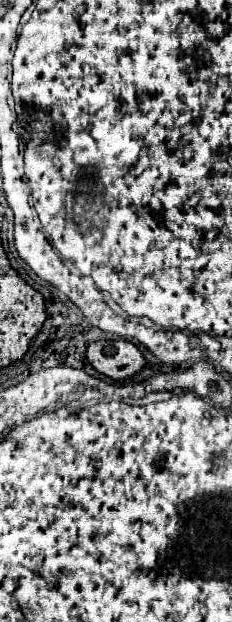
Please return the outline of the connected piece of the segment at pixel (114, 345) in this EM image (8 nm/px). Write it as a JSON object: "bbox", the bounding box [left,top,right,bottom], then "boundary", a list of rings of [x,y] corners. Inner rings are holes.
{"bbox":[85,339,145,381],"boundary":[[[125,339],[93,341],[89,343],[85,355],[87,355],[87,361],[99,373],[115,381],[131,377],[145,365],[141,351],[131,341],[125,341]]]}

